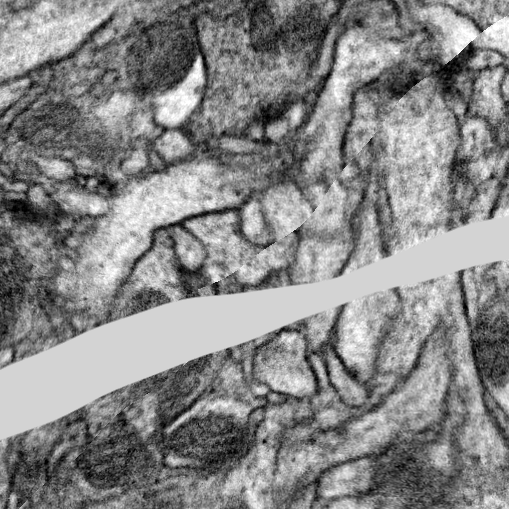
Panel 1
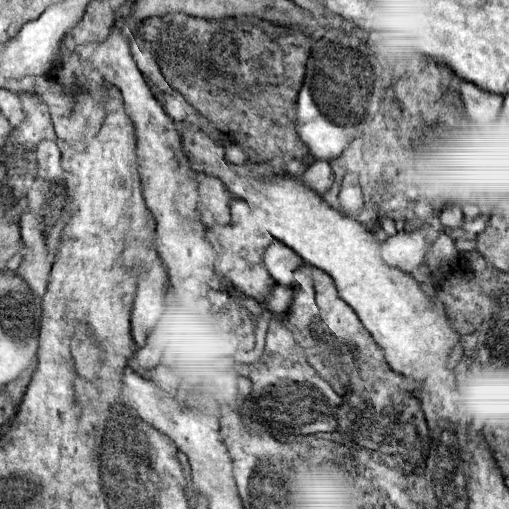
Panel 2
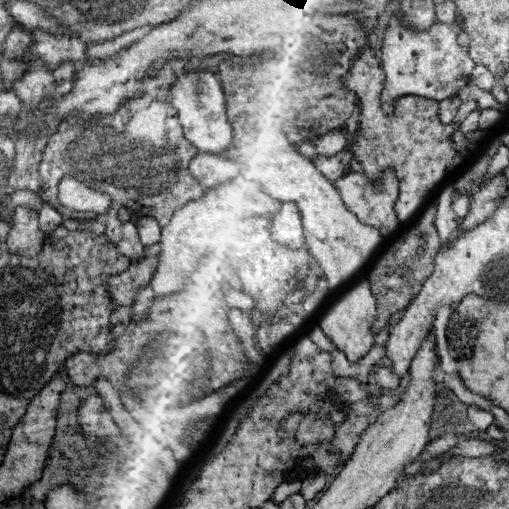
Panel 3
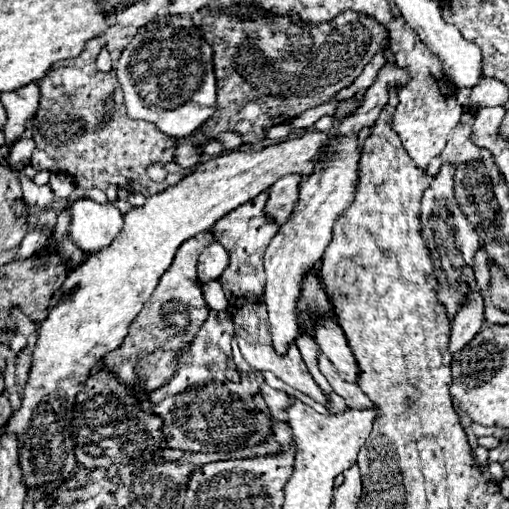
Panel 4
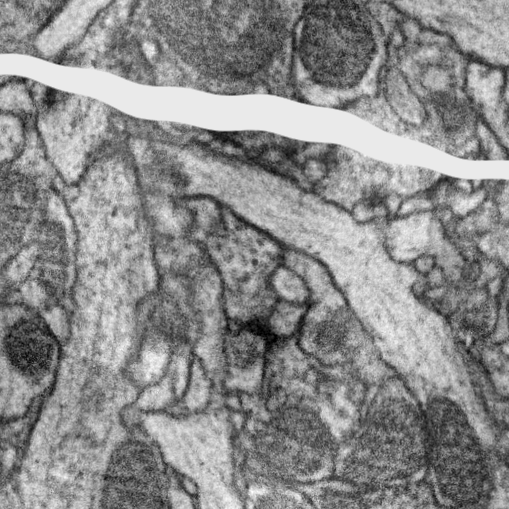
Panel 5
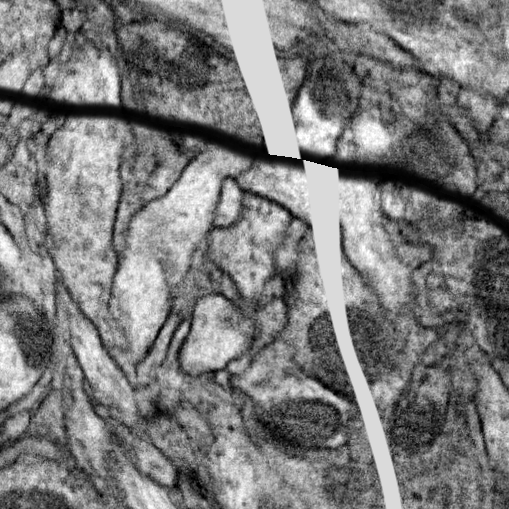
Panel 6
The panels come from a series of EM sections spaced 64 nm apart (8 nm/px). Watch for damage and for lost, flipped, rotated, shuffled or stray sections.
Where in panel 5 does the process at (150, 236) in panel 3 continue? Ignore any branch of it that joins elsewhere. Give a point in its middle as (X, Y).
(411, 236)

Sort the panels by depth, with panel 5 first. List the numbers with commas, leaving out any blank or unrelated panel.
5, 4, 2, 1, 6, 3

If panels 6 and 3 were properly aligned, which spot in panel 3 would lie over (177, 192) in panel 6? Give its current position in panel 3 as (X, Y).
(346, 216)

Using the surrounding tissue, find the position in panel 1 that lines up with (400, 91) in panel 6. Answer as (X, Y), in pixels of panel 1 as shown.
(94, 70)

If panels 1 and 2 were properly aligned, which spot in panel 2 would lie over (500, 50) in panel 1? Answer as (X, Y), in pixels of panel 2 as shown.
(22, 76)

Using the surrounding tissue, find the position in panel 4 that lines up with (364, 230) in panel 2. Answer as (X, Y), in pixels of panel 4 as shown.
(145, 204)

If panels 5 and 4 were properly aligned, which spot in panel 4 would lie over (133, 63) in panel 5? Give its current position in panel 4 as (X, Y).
(384, 83)

